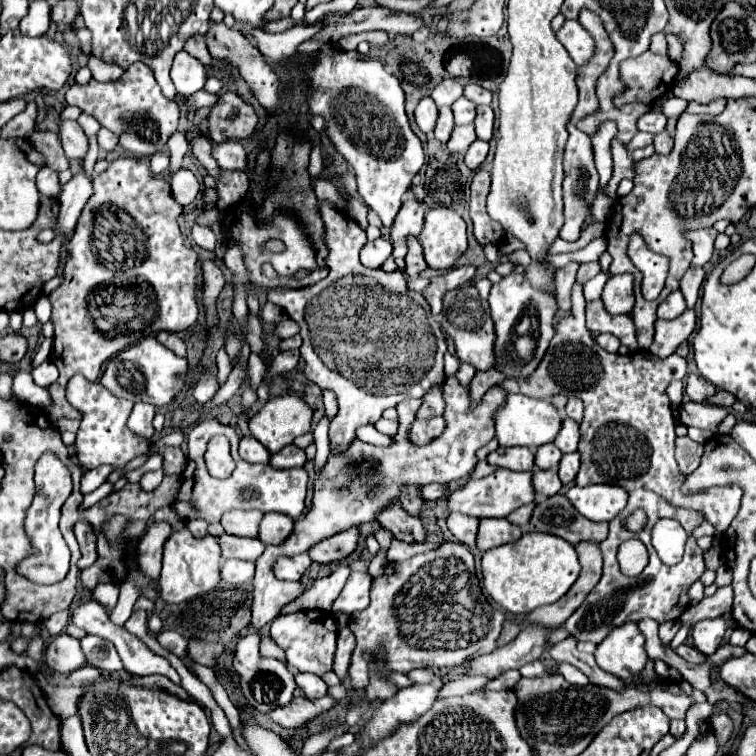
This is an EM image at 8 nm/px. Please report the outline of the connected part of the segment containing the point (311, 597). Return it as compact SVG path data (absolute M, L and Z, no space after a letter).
M341 566L337 568L333 574L315 580L313 588L309 592L303 592L299 598L295 598L295 602L283 606L281 614L293 614L293 612L301 612L305 608L315 608L315 610L323 610L329 612L333 600L339 596L339 592L343 590L347 576L351 574L349 566Z

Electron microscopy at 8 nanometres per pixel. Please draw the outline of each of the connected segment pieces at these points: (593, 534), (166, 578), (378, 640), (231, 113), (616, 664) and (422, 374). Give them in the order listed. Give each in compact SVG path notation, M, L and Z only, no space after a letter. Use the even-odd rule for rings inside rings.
M555 494L537 500L529 530L561 536L575 546L581 540L603 542L609 534L609 522L591 522L583 518L563 494Z
M185 528L171 534L163 544L163 570L159 578L161 600L167 604L181 604L183 600L191 600L213 590L221 580L220 568L221 550L217 538L207 534L203 540L197 540Z
M443 542L435 552L413 556L401 564L387 564L387 572L373 580L369 608L349 618L349 628L357 640L349 668L357 696L353 696L351 702L357 702L369 684L369 666L361 656L365 648L371 652L377 674L383 680L391 670L405 674L415 668L451 670L497 650L503 620L505 614L493 608L485 598L475 574L473 554L463 544ZM379 646L383 646L387 664L375 658Z
M225 92L207 118L207 138L211 138L211 142L245 140L255 128L257 114L253 106L243 102L235 92Z
M633 622L617 626L597 646L595 660L603 670L615 674L621 680L641 674L649 660L645 652L643 632Z
M319 202L319 214L325 224L323 240L329 250L329 276L303 290L269 290L267 300L283 308L287 316L299 324L299 336L303 338L299 354L305 360L305 376L319 388L329 388L337 394L339 414L331 420L329 440L333 452L343 452L355 438L357 426L375 424L385 408L395 406L405 398L421 398L445 382L443 356L447 344L423 292L409 290L401 270L383 272L381 268L365 268L359 262L359 250L367 242L365 232L347 214L337 212L337 208L327 202Z

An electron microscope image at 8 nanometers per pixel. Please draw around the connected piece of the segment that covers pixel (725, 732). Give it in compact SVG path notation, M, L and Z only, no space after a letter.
M719 714L719 716L713 716L709 718L709 726L713 730L713 734L717 736L717 742L719 746L723 746L727 742L727 738L731 736L731 730L733 730L733 724L731 720L725 716L725 714Z

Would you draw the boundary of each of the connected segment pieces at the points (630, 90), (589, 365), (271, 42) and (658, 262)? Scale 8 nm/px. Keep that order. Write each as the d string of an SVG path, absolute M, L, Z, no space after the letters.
M647 50L641 56L627 58L621 62L621 78L627 84L627 92L617 98L615 106L631 104L631 102L645 102L651 104L659 96L663 96L669 90L669 84L663 82L665 72L673 66L673 62L667 56L653 54Z
M573 284L571 303L571 312L557 324L543 362L531 376L515 380L515 392L531 398L545 398L545 382L555 382L585 402L579 442L581 470L575 478L577 486L605 482L621 486L627 492L635 488L649 488L675 506L699 510L705 520L715 526L715 536L721 540L727 526L739 512L743 490L737 484L711 486L711 490L691 496L681 490L685 474L681 474L673 456L675 420L667 398L667 386L673 380L683 380L687 374L685 358L677 354L655 358L647 350L627 356L605 352L595 344L593 336L585 328L583 286Z
M317 20L315 24L309 24L309 22L299 22L299 26L291 28L291 30L285 30L281 34L265 34L261 30L253 30L253 40L255 40L255 46L263 52L265 58L269 58L271 62L281 62L283 58L291 58L297 54L297 46L319 34L319 30L325 28L325 20Z
M637 234L631 236L631 242L629 242L629 258L643 276L643 280L641 280L643 298L655 300L659 296L659 292L663 290L663 284L667 278L667 270L669 270L667 258L651 252L645 246L645 242L641 240L641 236L637 236Z

